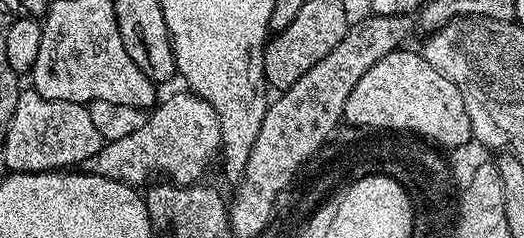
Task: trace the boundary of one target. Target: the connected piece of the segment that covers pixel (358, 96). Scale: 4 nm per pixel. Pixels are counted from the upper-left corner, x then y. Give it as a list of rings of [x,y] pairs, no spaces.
[[[401,47],[392,53],[379,59],[360,79],[360,85],[355,84],[349,98],[346,99],[348,106],[348,117],[352,117],[353,123],[359,125],[408,125],[408,129],[416,129],[423,133],[432,133],[432,137],[440,137],[440,141],[464,141],[464,137],[468,137],[468,120],[470,117],[464,117],[464,105],[460,105],[460,97],[456,97],[456,89],[453,85],[448,85],[447,79],[444,77],[436,77],[436,73],[432,73],[432,69],[428,69],[426,59],[419,51],[408,50],[408,47]]]

